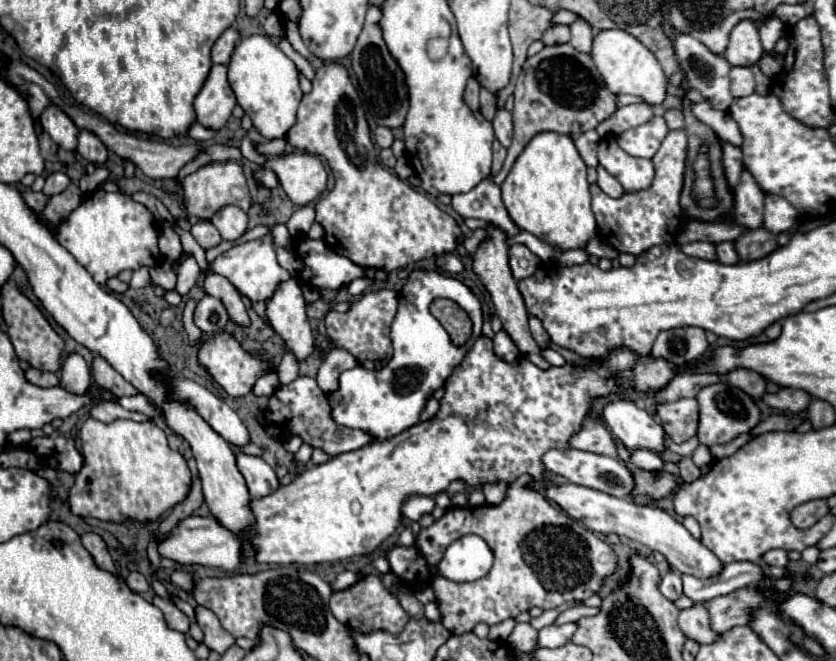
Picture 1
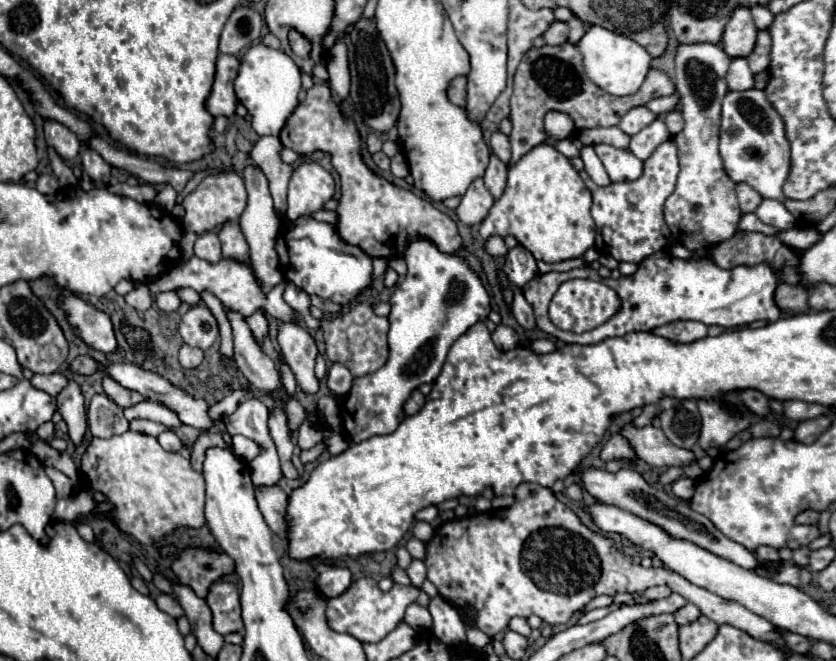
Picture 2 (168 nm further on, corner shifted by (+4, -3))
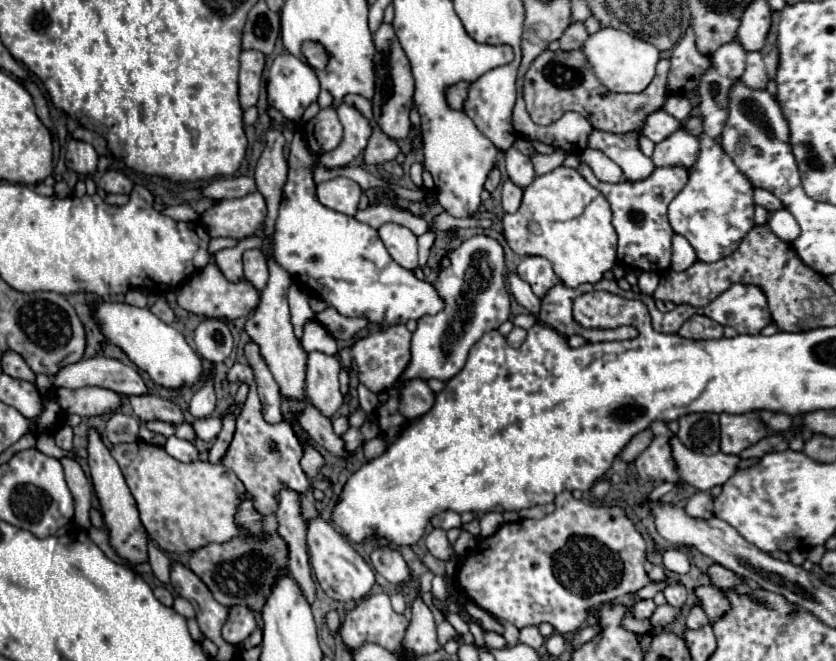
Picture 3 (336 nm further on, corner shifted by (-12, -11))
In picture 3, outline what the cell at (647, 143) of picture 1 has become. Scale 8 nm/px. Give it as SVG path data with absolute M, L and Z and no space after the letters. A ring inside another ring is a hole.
M684 128L676 130L672 136L656 144L652 162L656 166L678 166L690 170L700 154L700 142L696 136L686 132Z

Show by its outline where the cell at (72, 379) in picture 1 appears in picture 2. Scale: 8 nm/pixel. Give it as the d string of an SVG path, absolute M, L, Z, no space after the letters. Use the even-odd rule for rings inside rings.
M68 380L68 384L56 398L58 398L58 412L68 424L68 436L72 438L74 444L80 444L86 432L86 408L80 384L76 380Z

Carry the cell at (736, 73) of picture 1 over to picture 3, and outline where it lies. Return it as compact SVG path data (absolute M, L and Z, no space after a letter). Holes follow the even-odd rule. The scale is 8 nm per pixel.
M748 52L746 70L744 70L744 74L742 74L740 80L746 86L756 88L756 90L764 90L766 88L768 76L766 76L766 68L764 68L764 60L762 60L760 52Z

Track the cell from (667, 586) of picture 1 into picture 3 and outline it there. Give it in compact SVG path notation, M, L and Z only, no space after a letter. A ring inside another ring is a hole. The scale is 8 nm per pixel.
M682 584L668 586L668 588L664 588L664 596L666 596L666 600L668 600L670 606L682 608L684 602L686 602L686 588Z

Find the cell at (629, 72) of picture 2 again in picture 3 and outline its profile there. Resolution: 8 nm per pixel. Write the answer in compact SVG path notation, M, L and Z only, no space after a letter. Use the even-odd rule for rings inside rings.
M600 28L596 34L590 34L582 46L582 52L596 78L612 92L642 92L652 82L656 64L660 60L656 46L616 28Z

